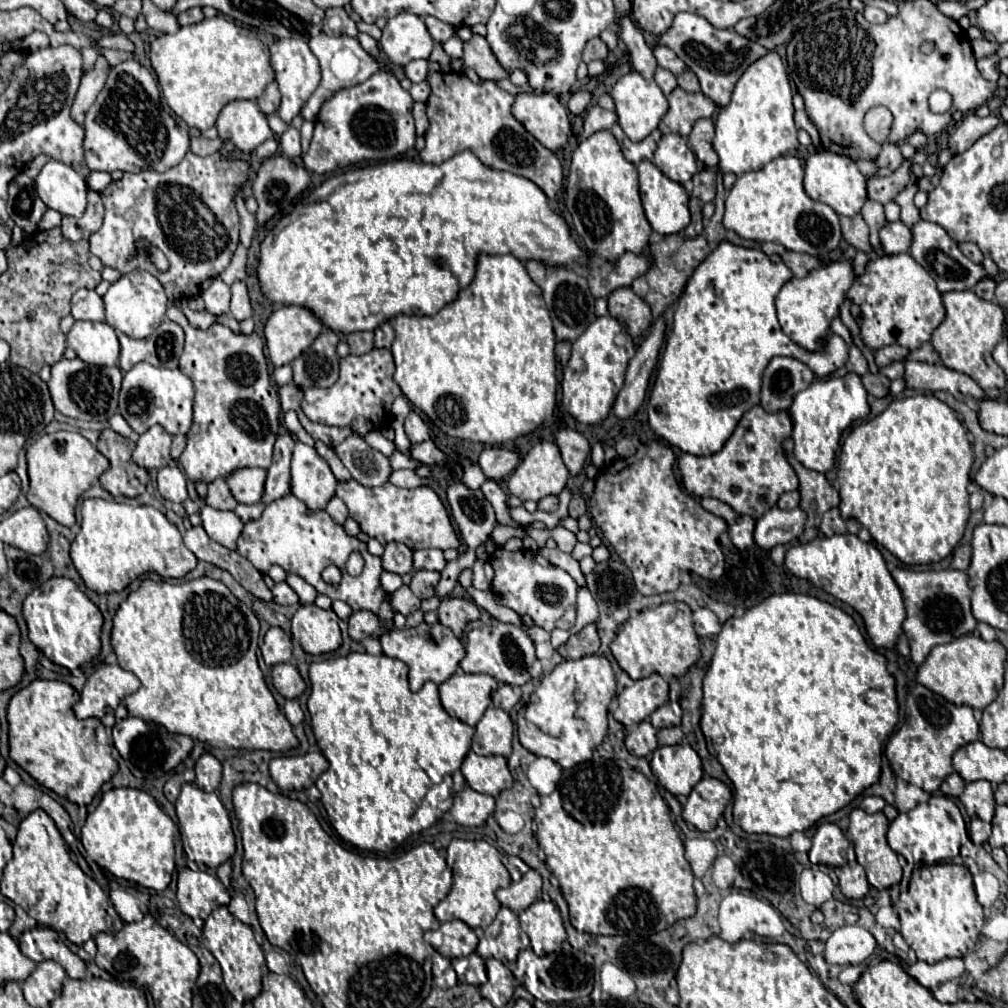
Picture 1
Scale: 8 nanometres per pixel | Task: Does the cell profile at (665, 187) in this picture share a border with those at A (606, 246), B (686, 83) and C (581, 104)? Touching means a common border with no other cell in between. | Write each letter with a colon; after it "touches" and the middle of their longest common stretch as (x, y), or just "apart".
A: touches (641, 200)
B: apart
C: apart

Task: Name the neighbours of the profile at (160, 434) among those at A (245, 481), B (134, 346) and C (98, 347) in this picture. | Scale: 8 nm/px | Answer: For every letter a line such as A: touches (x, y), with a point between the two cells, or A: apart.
A: apart
B: apart
C: apart

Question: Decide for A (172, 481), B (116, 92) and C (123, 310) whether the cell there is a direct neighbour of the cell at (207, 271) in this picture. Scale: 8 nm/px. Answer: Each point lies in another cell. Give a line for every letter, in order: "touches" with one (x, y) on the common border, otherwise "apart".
A: apart
B: touches (157, 170)
C: touches (152, 276)

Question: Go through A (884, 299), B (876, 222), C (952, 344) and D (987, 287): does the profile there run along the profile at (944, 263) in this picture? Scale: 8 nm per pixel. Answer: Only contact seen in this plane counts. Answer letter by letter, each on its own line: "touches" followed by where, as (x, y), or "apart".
A: touches (926, 270)
B: apart
C: touches (957, 290)
D: touches (978, 281)

